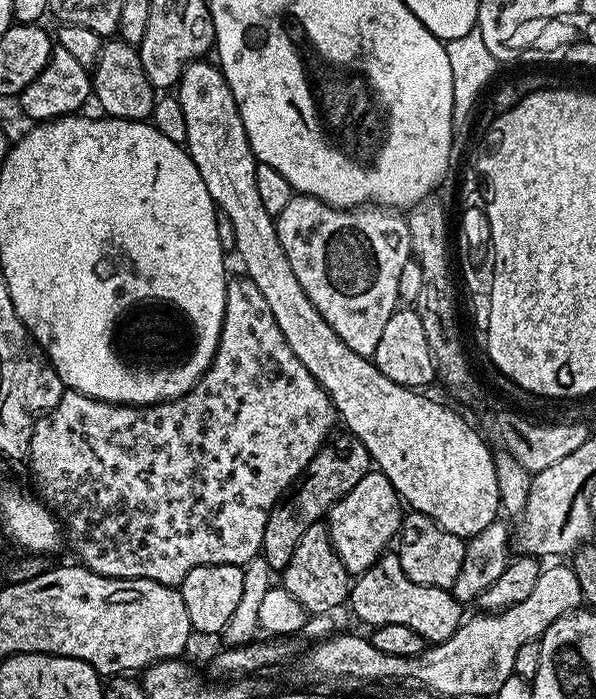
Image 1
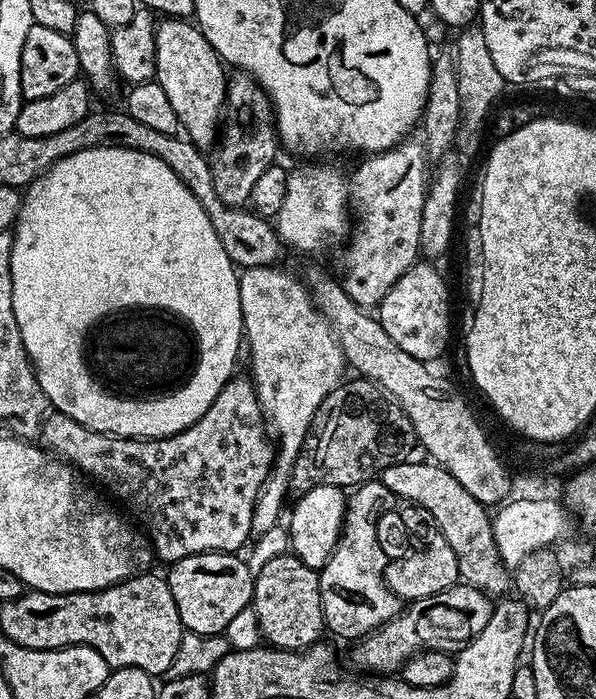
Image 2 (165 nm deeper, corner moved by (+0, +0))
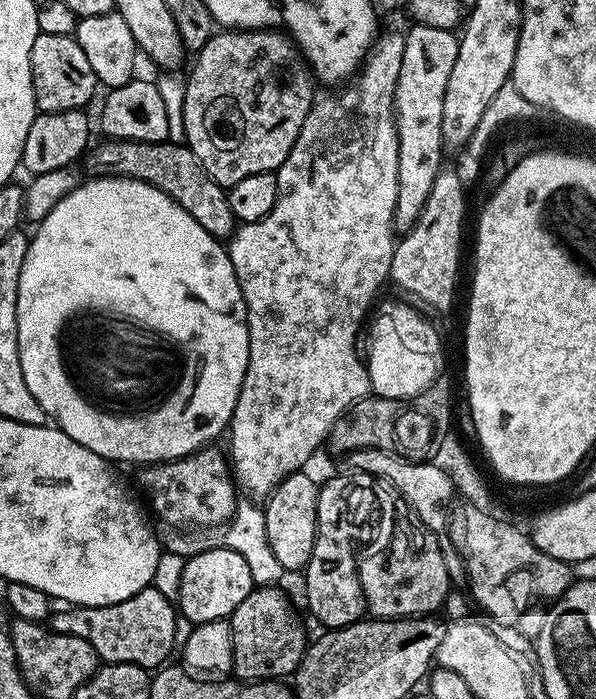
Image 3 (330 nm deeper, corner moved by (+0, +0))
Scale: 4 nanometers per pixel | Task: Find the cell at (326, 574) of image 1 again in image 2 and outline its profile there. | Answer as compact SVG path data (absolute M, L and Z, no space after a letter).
M294 554L276 557L254 576L251 608L256 611L260 635L273 648L299 652L325 635L319 571Z

